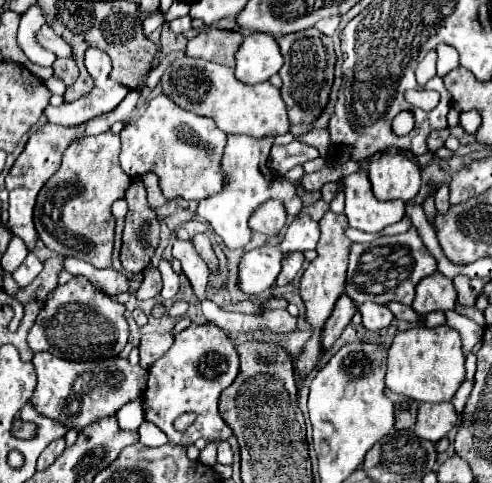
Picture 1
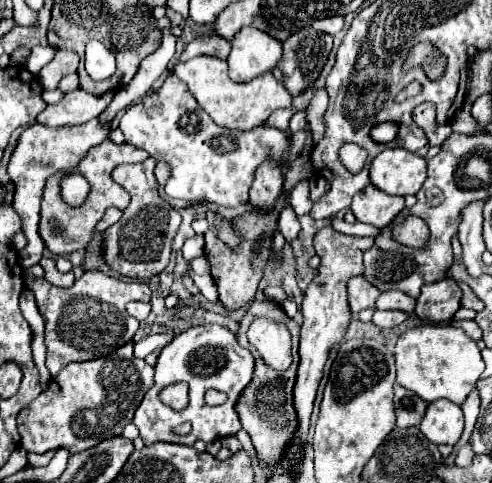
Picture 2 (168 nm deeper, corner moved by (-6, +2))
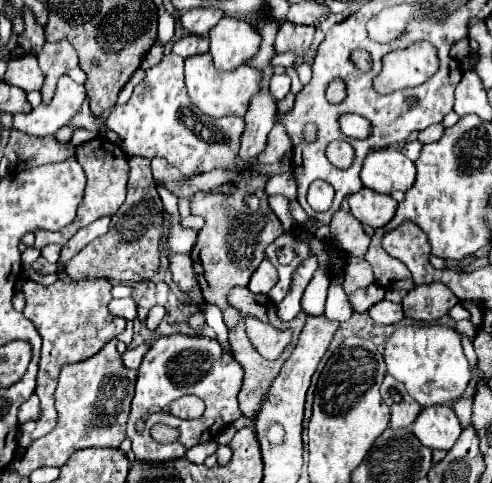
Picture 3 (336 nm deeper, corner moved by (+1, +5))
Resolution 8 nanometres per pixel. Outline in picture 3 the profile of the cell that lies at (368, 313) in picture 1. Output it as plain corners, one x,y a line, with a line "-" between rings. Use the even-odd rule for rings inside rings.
387,299
375,303
367,313
369,313
369,317
371,317
375,323
381,323
381,325
399,323
399,321
403,319
401,303
391,303
391,301
387,301

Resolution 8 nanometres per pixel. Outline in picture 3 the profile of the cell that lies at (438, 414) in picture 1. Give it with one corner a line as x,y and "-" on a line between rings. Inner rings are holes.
431,405
421,409
413,423
415,437
429,449
451,449
461,435
461,425
449,405

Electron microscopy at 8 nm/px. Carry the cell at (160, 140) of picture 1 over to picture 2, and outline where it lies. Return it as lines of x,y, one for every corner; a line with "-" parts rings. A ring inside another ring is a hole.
170,74
158,90
144,96
144,100
126,108
118,128
124,132
128,144
146,150
154,160
164,160
172,166
172,176
164,188
170,198
206,198
218,206
246,204
256,168
268,156
282,166
282,150
288,146
286,132
268,128
266,124
248,132
214,124
188,92
188,86
174,74

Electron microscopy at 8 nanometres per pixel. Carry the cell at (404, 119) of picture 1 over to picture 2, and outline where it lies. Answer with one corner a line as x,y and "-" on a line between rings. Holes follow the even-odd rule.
386,122
386,124
376,124
372,130
370,130
370,136
372,136
372,140
374,142
392,142
394,138
396,138
396,134
398,134
398,126
396,124
390,124
390,122

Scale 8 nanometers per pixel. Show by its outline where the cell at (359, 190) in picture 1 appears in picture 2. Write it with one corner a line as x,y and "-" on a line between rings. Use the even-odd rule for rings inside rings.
370,184
368,188
364,188
354,196
350,208
360,222
372,224
376,228
384,228
394,220
396,214
404,210
404,198
384,194

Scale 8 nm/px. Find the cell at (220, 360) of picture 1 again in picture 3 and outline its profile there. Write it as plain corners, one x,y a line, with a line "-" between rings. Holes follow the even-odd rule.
173,333
173,335
167,335
167,337
159,337
159,339
151,345
151,349
147,351
147,355
143,357
143,363
141,363
141,367
139,367
135,397
133,397
133,401
131,401
131,415
129,415
129,421
127,421
127,437
133,441
133,453
135,453
135,457
141,459
141,461
167,461
167,459
177,459
177,457
183,457
189,447
193,447
193,445
197,445
197,443
203,443
203,441
207,441
207,439
213,439
223,427
231,425
233,421
237,421
237,419
241,417
241,411
239,411
239,405
237,405
237,395
239,395
239,389
241,389
241,383
243,383
243,367
235,361
235,357
233,357
231,353
225,353
223,345
221,345
217,339
211,339
211,337
205,337
205,335
183,335
183,333
-
183,395
197,395
199,399
203,399
203,403
205,403
205,413
201,415
201,419
189,419
189,421
185,421
185,419
179,419
179,417
175,417
175,415
171,415
171,413
167,413
167,411
157,411
157,413
147,415
147,413
151,411
151,407
169,407
175,399
179,399
179,397
183,397
-
143,415
147,415
147,419
145,419
145,429
143,429
143,431
137,431
137,429
135,429
135,423
137,423
-
155,423
165,423
165,425
169,425
169,427
177,427
177,429
181,431
181,437
179,437
175,443
171,443
171,445
163,445
163,443
153,441
149,429
151,429

